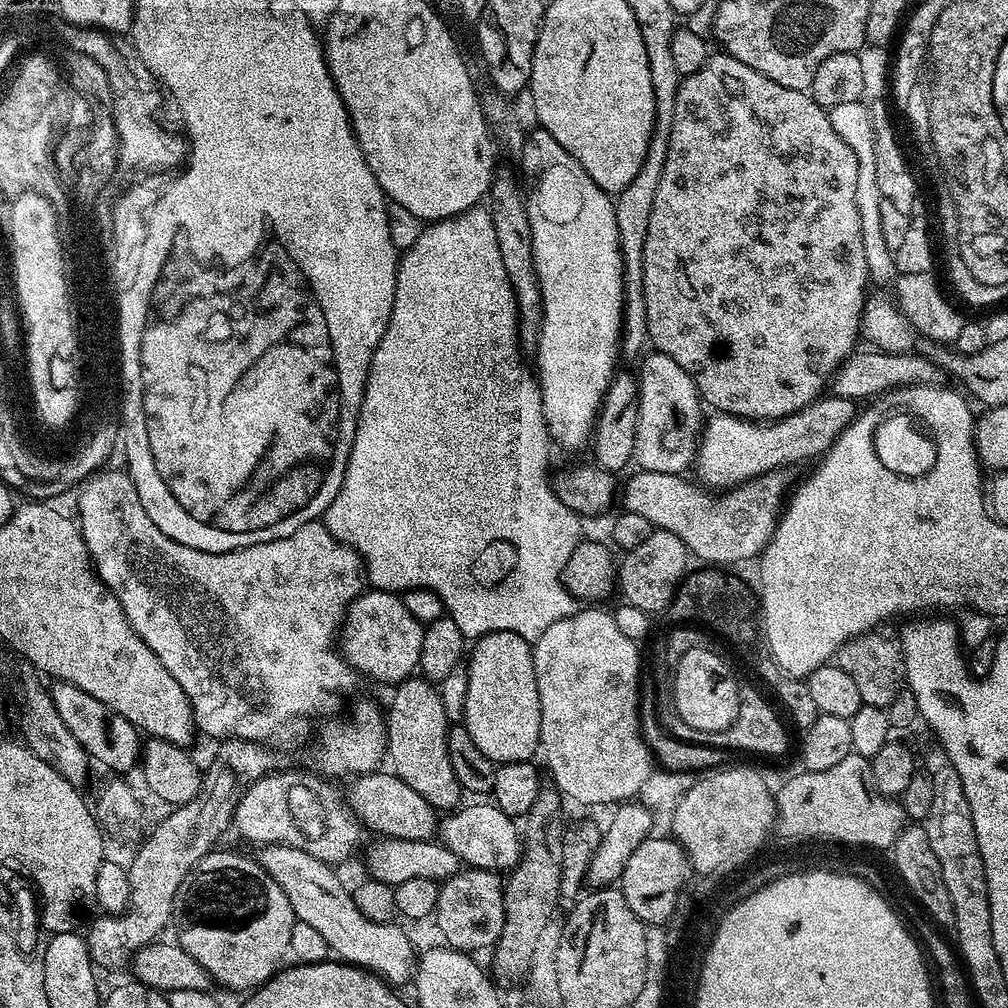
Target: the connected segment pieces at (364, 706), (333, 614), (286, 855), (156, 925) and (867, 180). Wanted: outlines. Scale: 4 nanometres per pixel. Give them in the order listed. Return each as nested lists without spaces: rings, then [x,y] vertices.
[[[360,700],[353,706],[349,720],[335,720],[331,721],[332,726],[325,728],[320,738],[320,744],[324,748],[316,752],[315,767],[328,778],[355,778],[363,776],[365,772],[377,771],[385,763],[388,750],[388,730],[382,708],[368,700]]]
[[[100,470],[95,473],[83,485],[80,492],[80,516],[78,523],[80,532],[88,547],[88,553],[92,555],[92,562],[97,576],[118,598],[130,626],[158,654],[158,662],[170,670],[170,678],[186,690],[186,698],[190,700],[192,713],[196,719],[196,727],[201,733],[213,736],[216,742],[225,740],[252,740],[255,744],[269,746],[281,746],[280,744],[292,744],[299,736],[308,732],[308,719],[311,716],[328,716],[339,710],[340,699],[348,696],[356,688],[358,673],[355,668],[349,666],[347,660],[338,651],[338,637],[344,626],[344,616],[348,608],[356,601],[366,584],[366,569],[359,554],[348,544],[344,544],[330,532],[320,521],[311,520],[306,526],[294,530],[286,538],[271,540],[265,544],[255,544],[245,548],[235,548],[232,552],[203,552],[194,550],[190,546],[182,546],[182,542],[174,542],[154,522],[150,522],[150,514],[142,506],[138,498],[138,490],[134,486],[131,476],[127,471],[108,472]]]
[[[266,844],[259,852],[261,866],[282,886],[282,890],[286,890],[297,921],[306,926],[314,926],[314,930],[326,938],[328,951],[333,957],[346,964],[355,964],[383,978],[392,986],[400,986],[396,984],[404,984],[407,980],[409,983],[413,979],[418,952],[412,949],[411,938],[399,928],[399,923],[383,924],[366,918],[366,914],[358,910],[349,885],[340,881],[336,873],[339,871],[333,865],[294,846]]]
[[[205,779],[200,785],[198,794],[190,798],[190,802],[173,807],[172,812],[145,840],[144,845],[136,852],[132,864],[127,865],[128,877],[130,878],[130,902],[127,909],[115,914],[97,915],[97,920],[89,926],[86,931],[88,949],[92,955],[92,963],[97,969],[103,968],[124,968],[127,969],[132,963],[132,958],[138,950],[142,950],[148,944],[161,939],[160,931],[169,927],[176,910],[176,895],[186,882],[186,874],[194,870],[197,862],[208,855],[217,847],[220,835],[233,823],[236,815],[236,802],[242,791],[241,785],[236,784],[215,784],[214,781]]]
[[[864,101],[845,102],[843,106],[827,109],[830,126],[834,126],[834,134],[854,150],[854,158],[858,158],[858,186],[854,193],[854,202],[858,202],[858,223],[862,226],[862,250],[866,253],[866,266],[869,277],[873,281],[891,281],[897,275],[893,252],[886,246],[882,234],[881,211],[879,204],[881,194],[878,190],[878,166],[874,163],[874,126],[870,126],[870,114]]]

